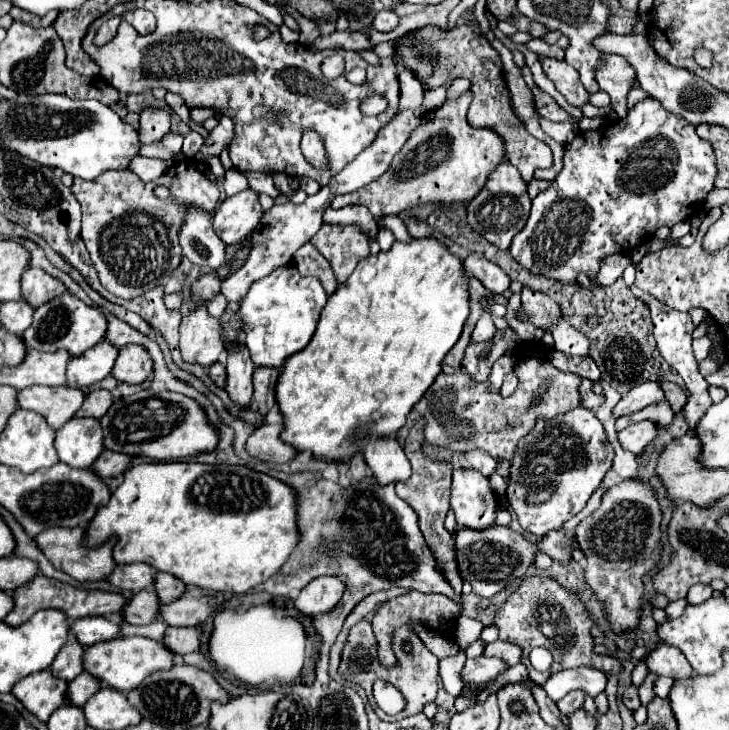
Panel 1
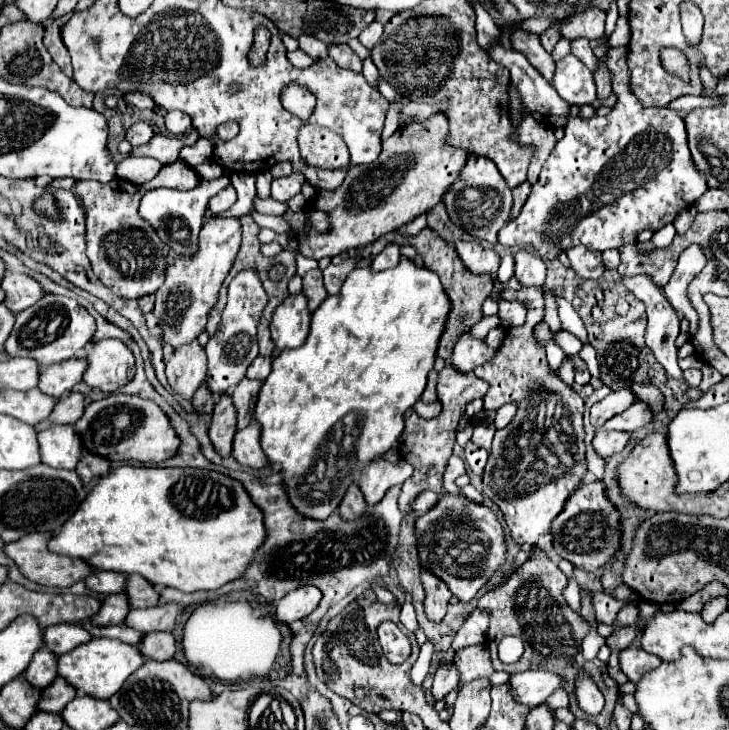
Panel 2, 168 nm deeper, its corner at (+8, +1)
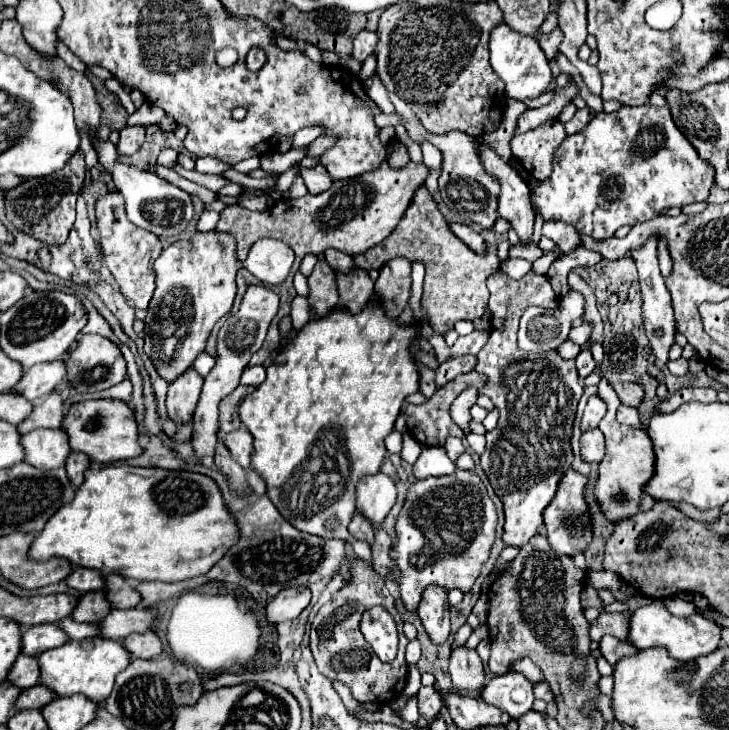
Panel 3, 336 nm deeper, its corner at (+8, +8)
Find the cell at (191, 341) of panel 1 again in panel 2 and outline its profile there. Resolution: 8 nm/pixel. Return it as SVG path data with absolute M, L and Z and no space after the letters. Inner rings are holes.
M193 341L191 345L183 345L167 361L167 383L169 387L181 395L183 399L193 399L197 387L207 377L207 357L205 349Z

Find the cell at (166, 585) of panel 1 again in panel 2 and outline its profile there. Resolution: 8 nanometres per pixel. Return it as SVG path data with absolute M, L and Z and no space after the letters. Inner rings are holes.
M129 575L125 593L129 597L129 607L139 609L139 607L153 607L159 603L159 593L155 591L153 585L145 583L141 575Z

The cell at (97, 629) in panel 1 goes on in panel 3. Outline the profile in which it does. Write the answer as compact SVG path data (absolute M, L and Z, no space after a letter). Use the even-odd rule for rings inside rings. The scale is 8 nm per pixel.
M57 624L29 626L23 632L23 654L39 656L45 650L63 646L67 640L69 636L65 636L65 630L61 630Z

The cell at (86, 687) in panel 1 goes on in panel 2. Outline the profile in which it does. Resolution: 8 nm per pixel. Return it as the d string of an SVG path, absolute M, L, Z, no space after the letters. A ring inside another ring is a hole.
M59 677L41 691L39 703L37 703L37 711L47 711L47 713L61 713L61 709L77 695L77 691L73 687L69 687L69 683L61 681Z

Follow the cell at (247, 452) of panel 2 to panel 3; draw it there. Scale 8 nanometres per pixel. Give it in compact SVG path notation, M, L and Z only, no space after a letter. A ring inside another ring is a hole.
M241 426L239 430L233 430L229 434L225 434L225 446L231 450L233 458L243 466L249 468L251 466L251 454L253 454L253 436L251 432Z

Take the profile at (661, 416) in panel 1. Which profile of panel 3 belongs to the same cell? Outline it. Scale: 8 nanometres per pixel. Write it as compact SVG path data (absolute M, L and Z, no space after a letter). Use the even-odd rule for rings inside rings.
M621 404L619 410L617 410L617 422L619 422L619 424L627 424L627 426L641 426L637 408L633 408L633 406L623 406L623 404Z

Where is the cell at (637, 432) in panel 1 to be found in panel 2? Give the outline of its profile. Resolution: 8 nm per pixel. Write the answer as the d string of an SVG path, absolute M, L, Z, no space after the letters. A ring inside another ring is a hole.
M603 427L597 429L595 437L593 437L593 449L599 457L607 459L611 455L617 455L619 451L623 451L623 447L629 441L629 433L623 431L607 431Z

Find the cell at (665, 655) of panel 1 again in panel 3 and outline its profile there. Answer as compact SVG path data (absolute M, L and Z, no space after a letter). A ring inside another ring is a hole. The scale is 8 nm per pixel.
M603 636L599 642L599 650L603 654L603 658L615 666L621 658L625 656L635 656L639 650L629 642L629 640L619 640L615 636Z

